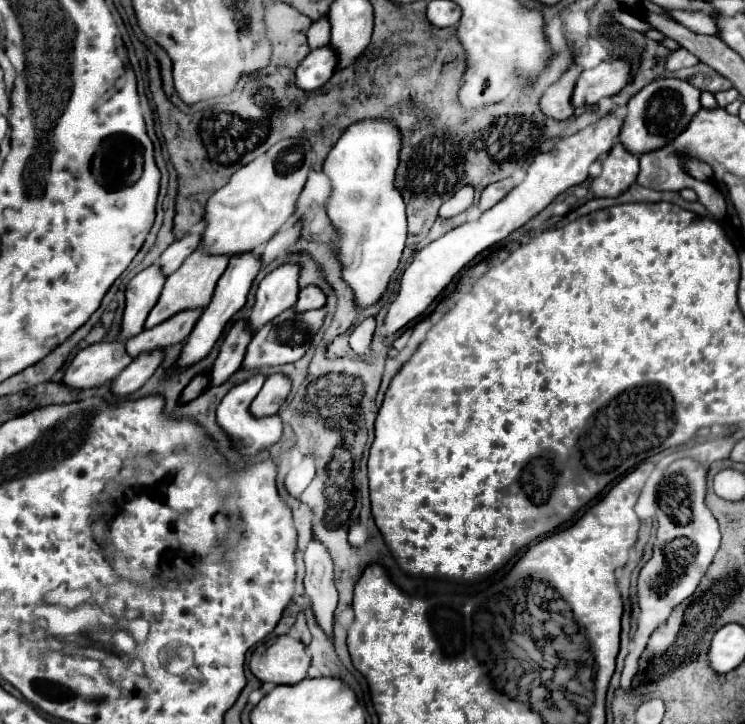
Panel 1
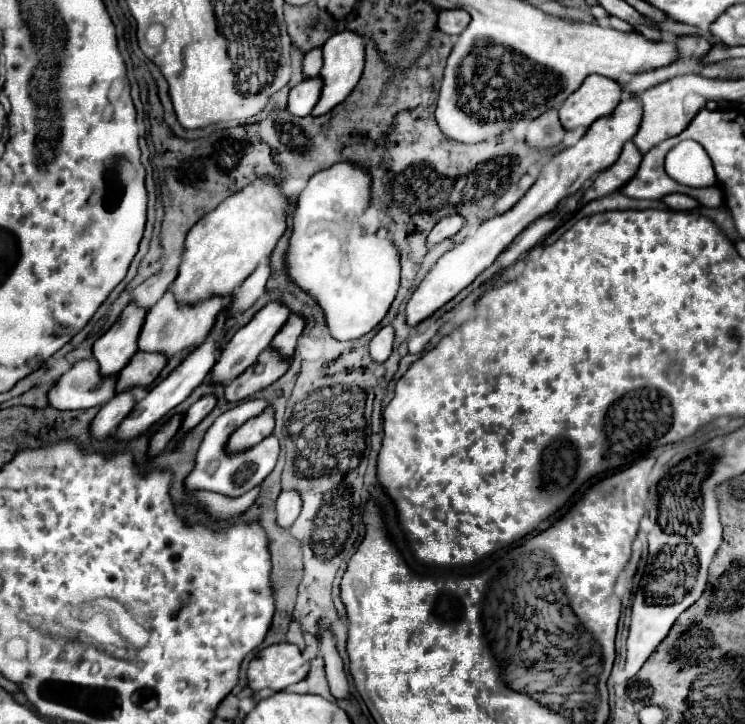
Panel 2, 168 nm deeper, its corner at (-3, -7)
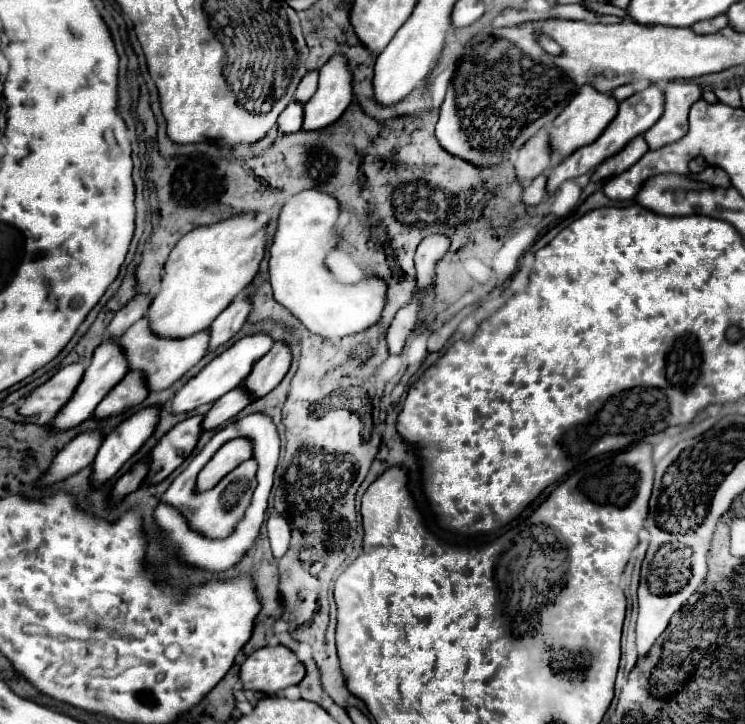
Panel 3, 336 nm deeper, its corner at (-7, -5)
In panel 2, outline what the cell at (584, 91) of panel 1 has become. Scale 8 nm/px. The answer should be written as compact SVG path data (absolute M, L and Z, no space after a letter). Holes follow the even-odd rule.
M592 74L560 106L560 122L566 130L590 126L594 120L608 116L620 102L622 88L616 80Z

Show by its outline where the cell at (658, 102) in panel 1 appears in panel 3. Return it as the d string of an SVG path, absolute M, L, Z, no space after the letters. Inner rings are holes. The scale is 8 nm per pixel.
M694 82L666 84L666 108L662 118L644 134L650 150L658 150L680 140L688 132L688 110L702 94L702 86Z

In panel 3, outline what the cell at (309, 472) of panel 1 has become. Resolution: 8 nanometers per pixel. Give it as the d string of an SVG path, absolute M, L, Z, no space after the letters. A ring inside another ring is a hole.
M270 516L266 522L266 528L268 528L268 540L270 540L272 554L276 560L280 560L288 550L290 524L286 520L282 520L282 516Z

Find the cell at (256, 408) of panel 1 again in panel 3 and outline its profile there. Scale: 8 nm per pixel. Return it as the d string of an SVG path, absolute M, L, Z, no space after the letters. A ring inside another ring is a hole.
M230 440L226 442L212 460L202 468L196 480L196 492L206 492L214 488L230 470L250 458L250 440Z

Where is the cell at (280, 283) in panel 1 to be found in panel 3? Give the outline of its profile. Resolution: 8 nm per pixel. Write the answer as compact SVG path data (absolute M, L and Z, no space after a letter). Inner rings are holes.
M256 334L256 336L246 336L242 340L238 340L232 348L228 348L226 352L218 354L200 374L196 374L194 378L190 378L178 392L176 396L170 400L170 406L168 410L172 414L186 414L186 412L192 412L194 408L202 406L202 404L208 404L208 402L216 402L222 394L238 388L242 384L242 380L250 374L252 366L272 348L272 338L266 336L266 334Z

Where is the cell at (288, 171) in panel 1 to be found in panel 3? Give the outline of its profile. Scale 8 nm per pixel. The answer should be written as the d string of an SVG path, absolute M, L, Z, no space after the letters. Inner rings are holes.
M240 214L230 220L210 224L210 226L200 226L188 232L186 236L180 238L180 242L172 248L168 260L162 266L162 276L160 276L160 290L152 298L150 308L148 308L148 322L150 330L158 338L184 338L184 336L194 336L196 332L202 332L210 328L214 318L228 308L228 304L248 288L258 272L258 266L264 258L264 226L260 226L254 218L254 214Z

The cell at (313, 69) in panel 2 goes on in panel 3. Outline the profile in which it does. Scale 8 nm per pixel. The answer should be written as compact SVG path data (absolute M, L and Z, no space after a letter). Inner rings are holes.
M308 72L308 74L302 78L302 82L298 84L294 102L306 104L306 102L316 94L316 84L318 84L318 72Z

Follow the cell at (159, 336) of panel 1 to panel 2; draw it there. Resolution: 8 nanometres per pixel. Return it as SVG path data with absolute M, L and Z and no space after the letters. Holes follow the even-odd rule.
M138 350L134 358L120 370L116 392L122 392L132 386L148 386L154 382L154 378L160 374L160 370L166 366L166 354L160 352L144 352Z

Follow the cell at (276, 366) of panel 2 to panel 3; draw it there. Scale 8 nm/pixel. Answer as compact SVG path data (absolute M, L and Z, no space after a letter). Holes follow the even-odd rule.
M240 388L226 392L220 400L214 402L214 406L210 408L210 412L204 416L204 420L202 420L202 432L220 428L222 424L226 424L230 418L234 418L248 404L250 404L250 396L246 396L246 392L242 392Z

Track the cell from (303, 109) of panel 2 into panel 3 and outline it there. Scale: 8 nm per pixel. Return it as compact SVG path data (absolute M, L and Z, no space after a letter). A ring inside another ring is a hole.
M290 102L288 108L278 116L278 132L280 134L290 134L290 132L298 132L302 128L302 110L304 108L298 108L298 104Z

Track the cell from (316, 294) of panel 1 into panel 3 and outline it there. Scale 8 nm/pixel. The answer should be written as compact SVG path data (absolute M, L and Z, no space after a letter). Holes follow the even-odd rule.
M274 342L272 350L254 364L252 372L242 382L242 388L250 394L252 400L258 400L278 386L288 368L290 368L288 346L284 342Z

